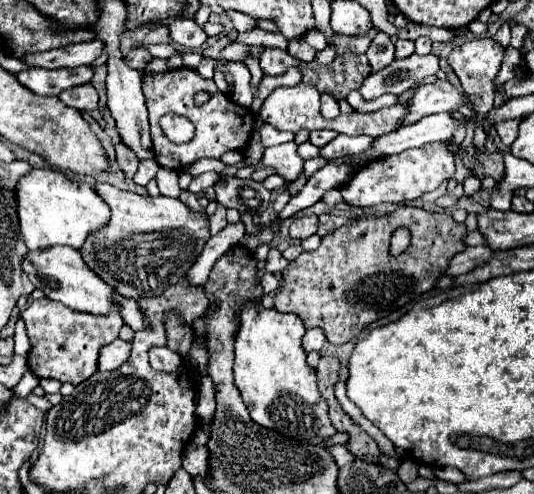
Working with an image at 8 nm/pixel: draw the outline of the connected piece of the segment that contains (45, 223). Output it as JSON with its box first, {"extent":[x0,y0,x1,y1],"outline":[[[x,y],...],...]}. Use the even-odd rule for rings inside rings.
{"extent":[16,168,110,250],"outline":[[[34,168],[16,184],[16,208],[22,238],[28,250],[48,248],[56,244],[68,244],[80,248],[88,232],[100,230],[110,216],[110,208],[104,200],[84,182],[72,182],[56,168]]]}

